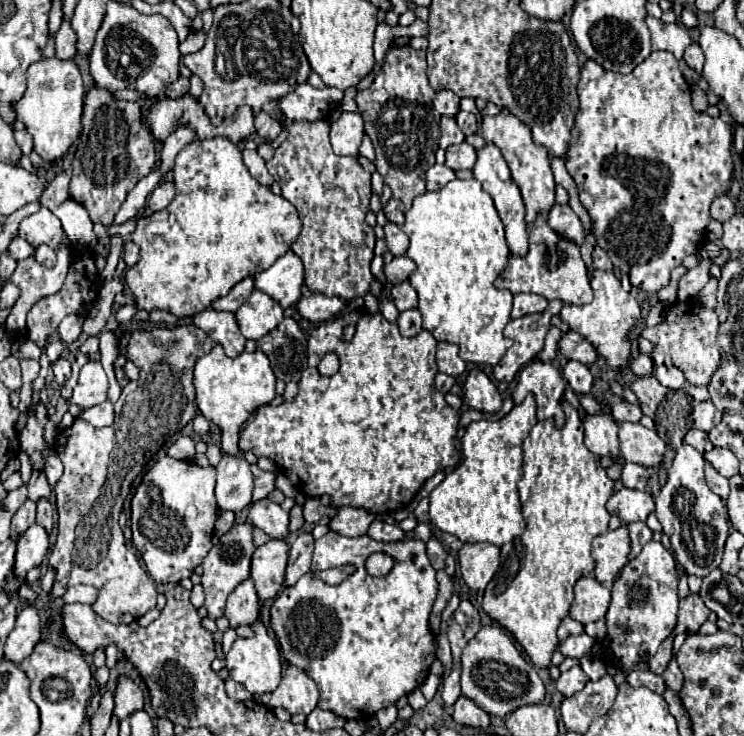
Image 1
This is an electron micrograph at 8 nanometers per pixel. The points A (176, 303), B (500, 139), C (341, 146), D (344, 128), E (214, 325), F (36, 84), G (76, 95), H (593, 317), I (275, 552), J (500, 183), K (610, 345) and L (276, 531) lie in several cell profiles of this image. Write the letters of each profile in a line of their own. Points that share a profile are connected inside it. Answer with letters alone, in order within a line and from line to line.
A
B
C D
E
F G
H K
I
J
L

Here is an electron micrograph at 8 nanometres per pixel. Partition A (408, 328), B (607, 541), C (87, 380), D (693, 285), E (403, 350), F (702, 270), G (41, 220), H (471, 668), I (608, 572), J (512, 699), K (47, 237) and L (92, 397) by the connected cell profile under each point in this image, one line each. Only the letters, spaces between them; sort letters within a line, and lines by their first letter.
A
B I
C L
D F
E
G K
H J

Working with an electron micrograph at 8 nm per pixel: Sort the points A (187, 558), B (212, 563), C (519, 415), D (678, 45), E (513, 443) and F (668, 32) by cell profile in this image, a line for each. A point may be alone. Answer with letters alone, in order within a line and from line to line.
A
B
C E
D F

